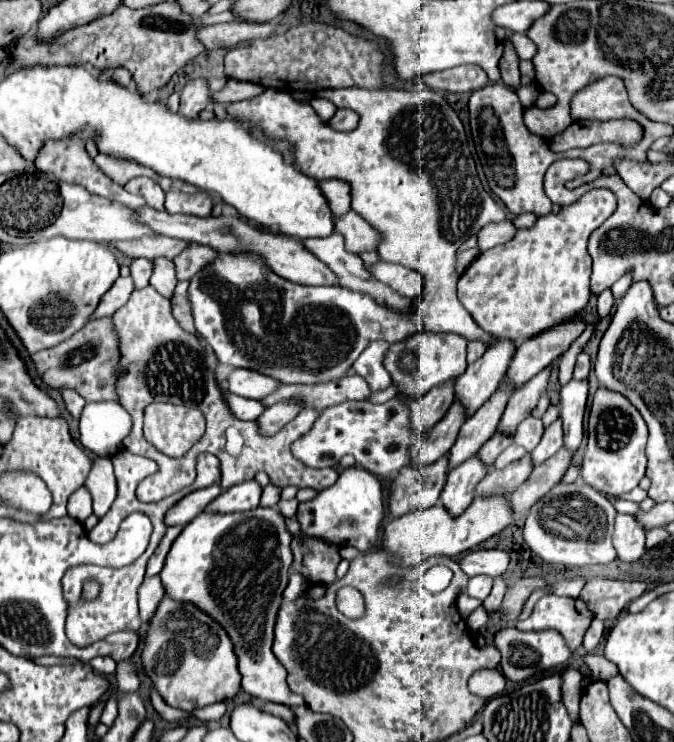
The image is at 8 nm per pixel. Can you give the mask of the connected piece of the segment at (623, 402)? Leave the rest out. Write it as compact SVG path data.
M600 386L590 406L588 446L580 470L584 482L606 496L620 496L636 488L646 472L646 440L648 428L634 404L626 396Z

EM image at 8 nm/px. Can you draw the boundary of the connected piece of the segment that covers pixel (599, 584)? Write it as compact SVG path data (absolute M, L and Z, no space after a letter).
M592 578L582 588L580 598L586 602L594 618L606 622L616 620L620 612L646 590L644 582L620 582L606 578Z

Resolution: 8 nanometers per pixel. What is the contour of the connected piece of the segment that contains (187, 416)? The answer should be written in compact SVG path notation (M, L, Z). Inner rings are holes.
M152 403L144 412L146 440L166 456L186 454L204 434L204 416L196 408Z

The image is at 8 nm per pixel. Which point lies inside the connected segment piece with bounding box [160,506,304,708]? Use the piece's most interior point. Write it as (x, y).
(235, 567)

